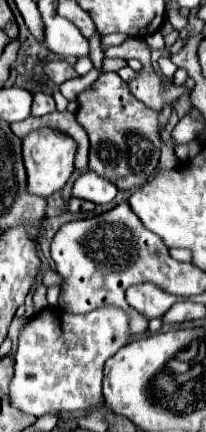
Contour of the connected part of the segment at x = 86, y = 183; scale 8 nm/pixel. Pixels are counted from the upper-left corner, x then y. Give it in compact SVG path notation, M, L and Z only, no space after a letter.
M95 171L83 173L73 185L73 197L93 201L93 203L99 203L99 205L111 203L115 195L117 195L117 187L111 185L101 175L97 175Z

